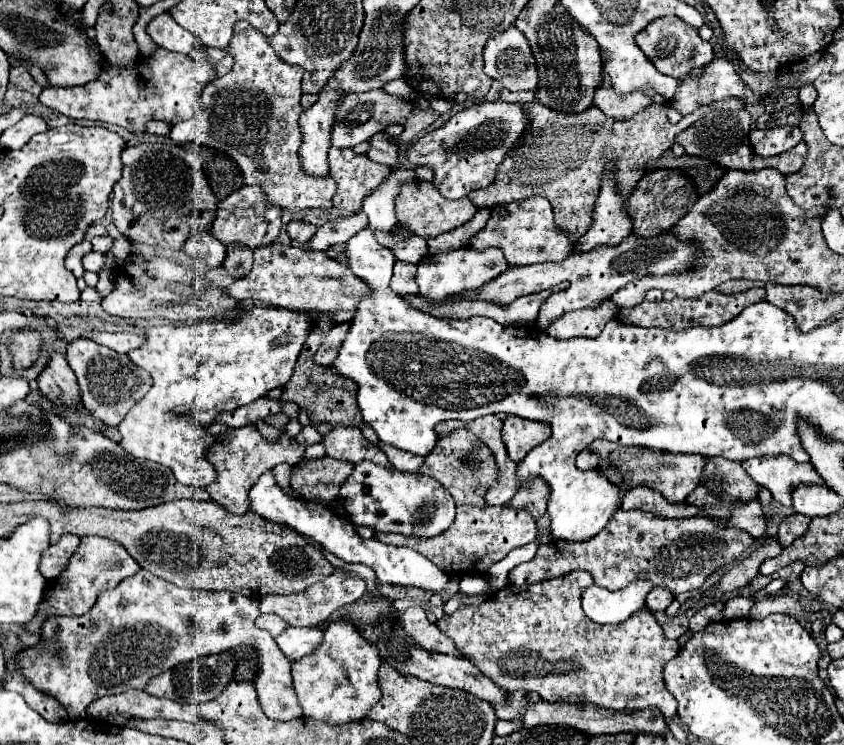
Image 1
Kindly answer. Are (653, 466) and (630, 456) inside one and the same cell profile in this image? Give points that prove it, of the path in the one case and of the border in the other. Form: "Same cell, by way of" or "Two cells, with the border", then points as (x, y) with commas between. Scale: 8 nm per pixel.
Same cell, by way of (642, 460)

